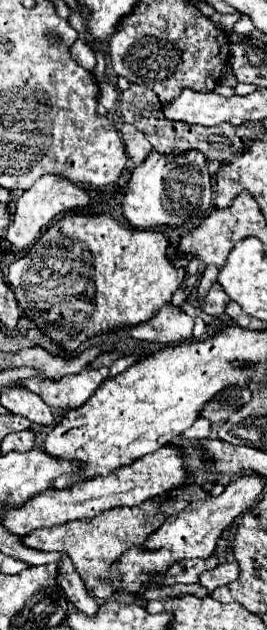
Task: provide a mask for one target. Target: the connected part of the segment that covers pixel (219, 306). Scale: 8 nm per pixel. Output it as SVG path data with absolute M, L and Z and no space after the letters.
M213 284L213 288L209 290L207 298L205 298L205 306L203 310L211 316L221 316L225 312L225 304L229 304L229 296L225 296L225 290L221 288L221 284Z

